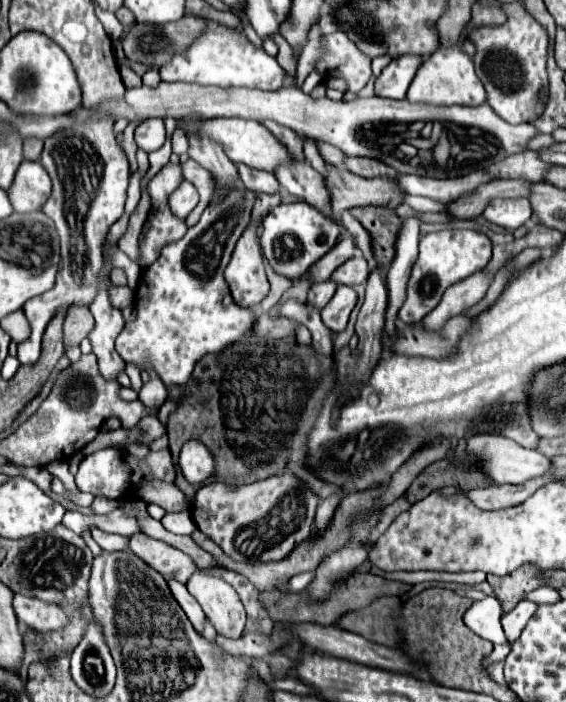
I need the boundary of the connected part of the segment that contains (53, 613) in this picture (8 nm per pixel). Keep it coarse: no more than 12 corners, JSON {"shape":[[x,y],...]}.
{"shape":[[15,595],[15,615],[35,631],[63,629],[67,613],[53,603]]}

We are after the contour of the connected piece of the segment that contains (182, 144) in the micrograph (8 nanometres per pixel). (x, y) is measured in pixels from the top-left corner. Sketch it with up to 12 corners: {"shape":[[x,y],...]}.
{"shape":[[175,129],[171,135],[173,153],[181,155],[187,151],[185,133]]}

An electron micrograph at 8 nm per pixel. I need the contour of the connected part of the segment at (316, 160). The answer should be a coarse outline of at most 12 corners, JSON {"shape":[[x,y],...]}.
{"shape":[[304,139],[305,161],[325,178],[326,163],[316,143]]}

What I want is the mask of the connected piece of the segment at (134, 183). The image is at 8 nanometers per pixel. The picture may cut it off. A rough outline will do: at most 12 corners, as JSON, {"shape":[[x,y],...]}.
{"shape":[[139,170],[129,179],[125,213],[131,215],[141,197]]}

